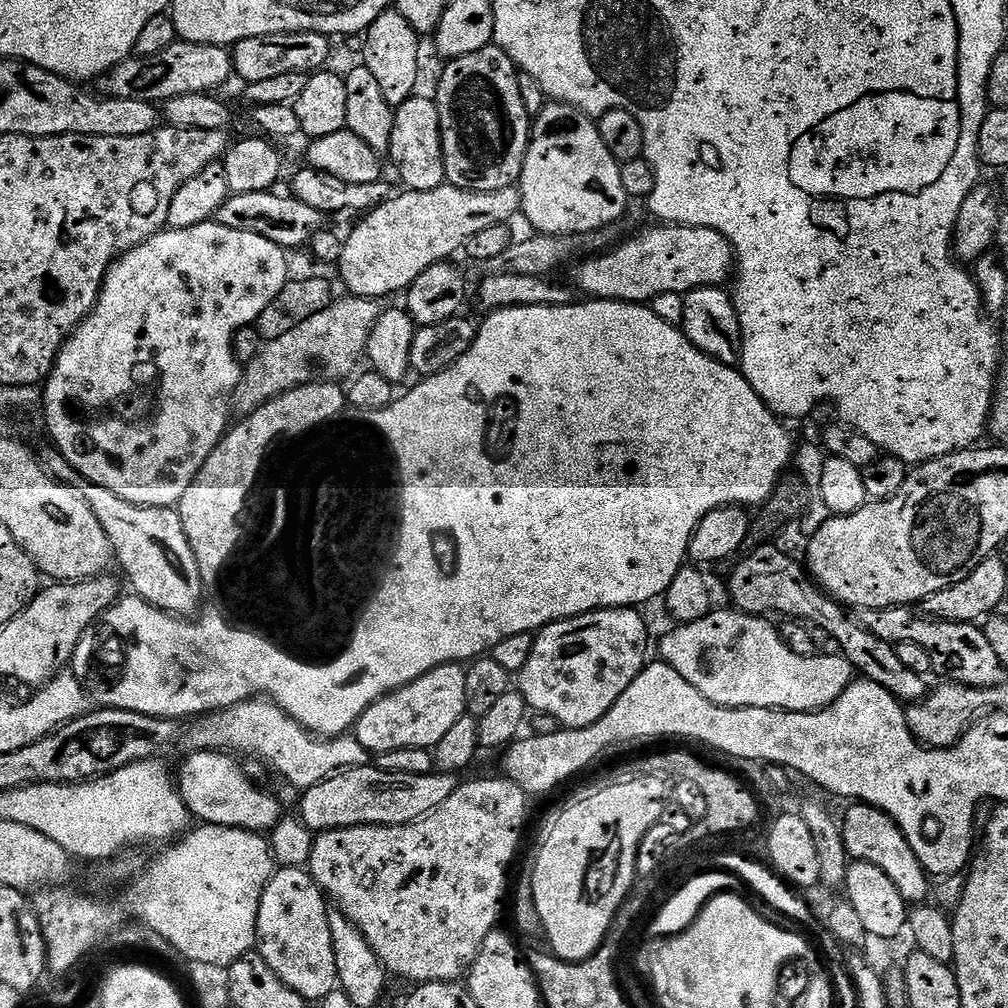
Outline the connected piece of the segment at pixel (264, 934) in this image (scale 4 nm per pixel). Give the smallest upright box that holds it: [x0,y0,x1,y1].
[258,867,339,1002]

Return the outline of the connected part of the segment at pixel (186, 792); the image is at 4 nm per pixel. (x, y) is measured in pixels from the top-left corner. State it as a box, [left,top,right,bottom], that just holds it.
[176,751,283,833]

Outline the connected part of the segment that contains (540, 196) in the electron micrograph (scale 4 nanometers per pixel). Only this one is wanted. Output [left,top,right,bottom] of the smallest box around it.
[518,103,628,235]

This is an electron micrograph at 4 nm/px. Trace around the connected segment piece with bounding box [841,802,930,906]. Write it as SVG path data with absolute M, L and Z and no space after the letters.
M856 802L847 808L849 810L844 818L842 817L841 830L846 855L849 859L854 862L857 860L868 861L872 865L878 866L898 888L905 903L912 906L925 903L927 901L925 898L930 890L929 877L896 823L883 811L872 805Z

